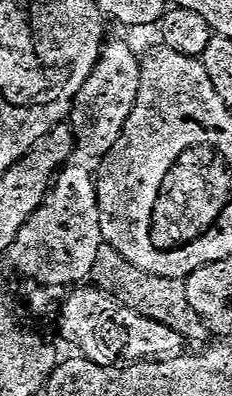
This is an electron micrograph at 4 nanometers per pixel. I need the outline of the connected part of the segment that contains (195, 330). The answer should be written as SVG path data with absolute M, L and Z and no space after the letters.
M105 243L101 244L98 250L91 279L98 282L99 287L105 292L117 296L130 310L138 310L138 314L154 322L162 322L162 326L170 326L170 330L178 330L189 341L209 339L208 327L190 304L183 280L158 278L158 274L146 274L146 270L138 270L138 266L126 262L126 258L122 258L122 254L114 250L114 246Z

